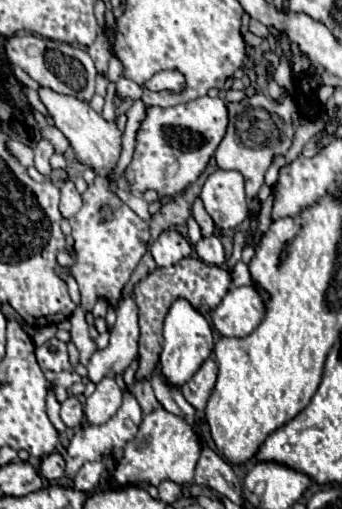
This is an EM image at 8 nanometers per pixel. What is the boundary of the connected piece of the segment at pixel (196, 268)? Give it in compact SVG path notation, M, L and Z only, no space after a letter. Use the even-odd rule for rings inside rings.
M186 258L186 260L180 260L178 264L174 264L172 268L156 268L130 290L130 298L138 306L138 324L140 324L138 370L134 376L136 380L150 380L156 370L156 362L158 362L158 356L160 356L162 344L164 344L162 324L164 324L164 318L166 318L172 302L178 298L184 298L194 306L194 310L198 310L200 314L206 314L208 306L214 304L214 300L218 304L222 300L222 296L226 296L230 282L232 282L230 272L226 268L210 266L200 260L196 260L190 266L190 258Z

